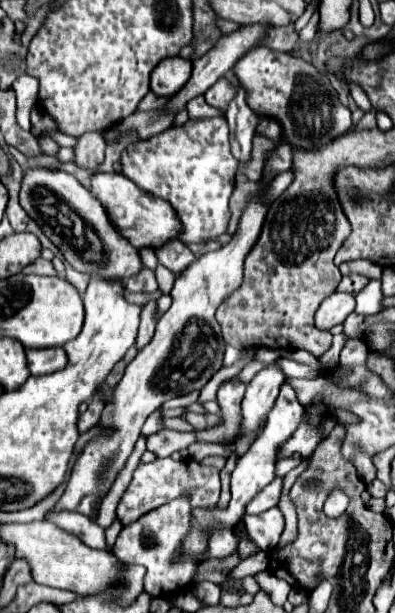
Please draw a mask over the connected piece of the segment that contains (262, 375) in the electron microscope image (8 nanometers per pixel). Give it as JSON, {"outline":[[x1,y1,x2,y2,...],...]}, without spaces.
{"outline":[[269,364,261,372,255,374,255,378,247,384,247,392,243,398,243,422,237,438,243,438,249,432,259,430,265,424,265,418,269,410,273,408,273,402,279,394,281,382,285,382,283,372]]}

